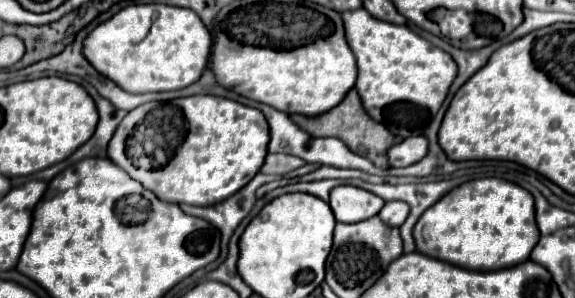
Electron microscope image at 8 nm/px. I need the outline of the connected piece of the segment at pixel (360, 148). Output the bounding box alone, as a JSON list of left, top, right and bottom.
[290,88,400,170]

